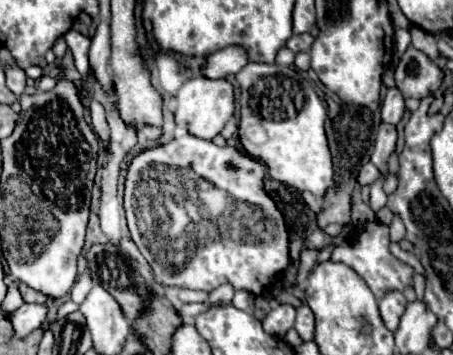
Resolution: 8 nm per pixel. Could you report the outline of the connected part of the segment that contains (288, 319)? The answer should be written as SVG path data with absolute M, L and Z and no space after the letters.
M275 304L263 320L263 330L275 338L283 338L295 322L295 308L291 304Z

